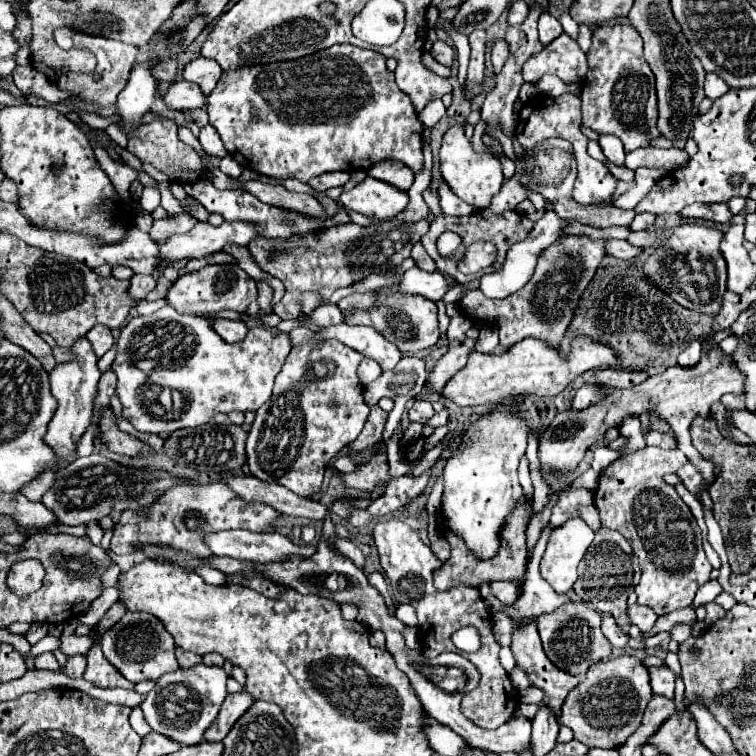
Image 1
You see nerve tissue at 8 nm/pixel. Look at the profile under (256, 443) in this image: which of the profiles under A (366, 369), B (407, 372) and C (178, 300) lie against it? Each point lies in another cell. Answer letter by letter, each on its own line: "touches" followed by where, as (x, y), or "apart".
A: touches (357, 374)
B: touches (363, 397)
C: apart

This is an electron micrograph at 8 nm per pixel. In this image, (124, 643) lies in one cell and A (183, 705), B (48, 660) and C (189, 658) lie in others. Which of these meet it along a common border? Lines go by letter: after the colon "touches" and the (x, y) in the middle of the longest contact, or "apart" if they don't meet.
A: touches (167, 672)
B: apart
C: touches (175, 656)

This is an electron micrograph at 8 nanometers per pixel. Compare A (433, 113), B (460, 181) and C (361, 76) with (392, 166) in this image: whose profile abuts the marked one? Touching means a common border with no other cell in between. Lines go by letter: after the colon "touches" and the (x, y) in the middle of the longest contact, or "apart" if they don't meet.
A: apart
B: apart
C: touches (397, 161)

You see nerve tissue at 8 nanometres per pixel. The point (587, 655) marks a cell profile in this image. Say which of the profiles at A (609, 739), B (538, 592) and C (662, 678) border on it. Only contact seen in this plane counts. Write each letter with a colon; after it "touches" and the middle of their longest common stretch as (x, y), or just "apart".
A: touches (593, 663)
B: touches (554, 609)
C: apart

